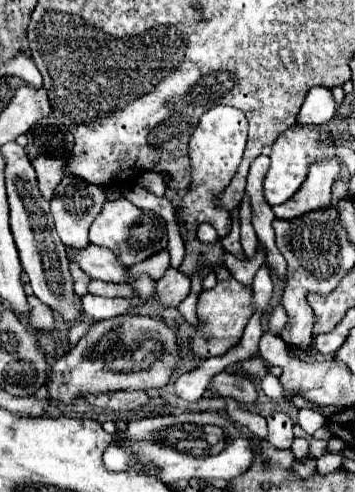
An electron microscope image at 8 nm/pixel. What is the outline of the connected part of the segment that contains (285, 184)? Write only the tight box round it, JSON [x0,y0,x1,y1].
[264,127,328,205]

